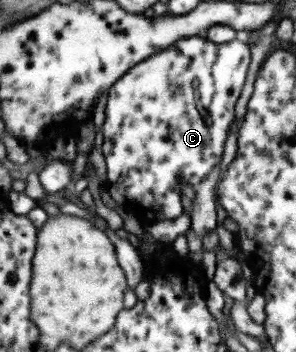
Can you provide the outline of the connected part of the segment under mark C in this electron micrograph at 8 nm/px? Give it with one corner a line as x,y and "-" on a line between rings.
195,34
140,62
112,86
104,106
101,150
107,166
106,190
119,207
140,222
151,225
157,220
183,216
186,212
181,204
183,188
187,184
195,188
221,160
234,104
246,81
247,64
249,47
246,43
237,39
214,43

